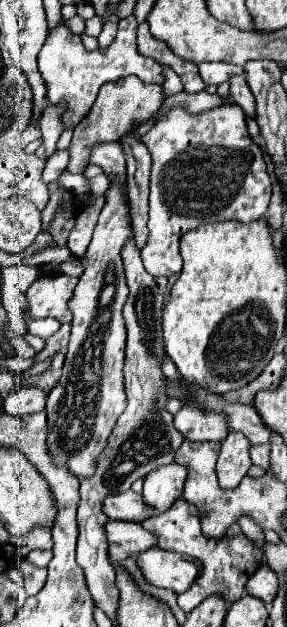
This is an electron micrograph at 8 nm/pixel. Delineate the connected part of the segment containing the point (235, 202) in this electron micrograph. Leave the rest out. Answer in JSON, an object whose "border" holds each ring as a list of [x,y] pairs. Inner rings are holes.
{"border":[[[221,105],[195,115],[173,107],[169,113],[165,113],[165,117],[157,117],[149,133],[143,135],[143,141],[151,153],[153,169],[149,177],[149,237],[141,249],[141,259],[153,277],[171,277],[181,273],[183,261],[179,255],[179,241],[187,231],[193,231],[203,223],[251,223],[265,215],[271,197],[271,181],[263,153],[249,137],[245,113],[239,105]]]}

